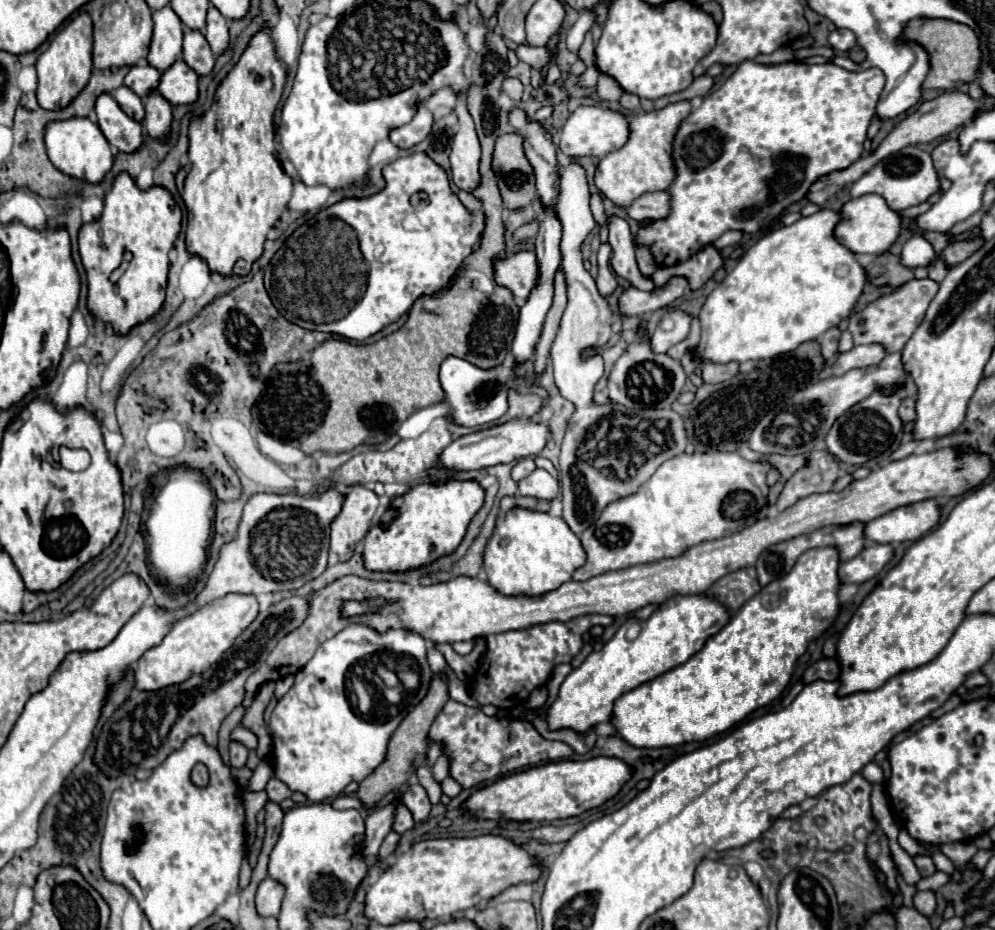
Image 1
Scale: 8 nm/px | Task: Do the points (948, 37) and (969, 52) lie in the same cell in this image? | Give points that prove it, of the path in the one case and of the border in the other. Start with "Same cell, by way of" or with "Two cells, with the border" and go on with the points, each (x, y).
Same cell, by way of (961, 39)

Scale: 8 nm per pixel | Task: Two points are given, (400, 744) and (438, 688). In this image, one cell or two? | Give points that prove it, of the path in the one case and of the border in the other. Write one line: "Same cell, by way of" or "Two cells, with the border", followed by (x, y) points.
Same cell, by way of (426, 720)

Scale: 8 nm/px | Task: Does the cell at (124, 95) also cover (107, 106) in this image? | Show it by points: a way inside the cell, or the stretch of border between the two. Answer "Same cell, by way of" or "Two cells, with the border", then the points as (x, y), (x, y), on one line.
Two cells, with the border (112, 93), (120, 108), (132, 120), (140, 123)

